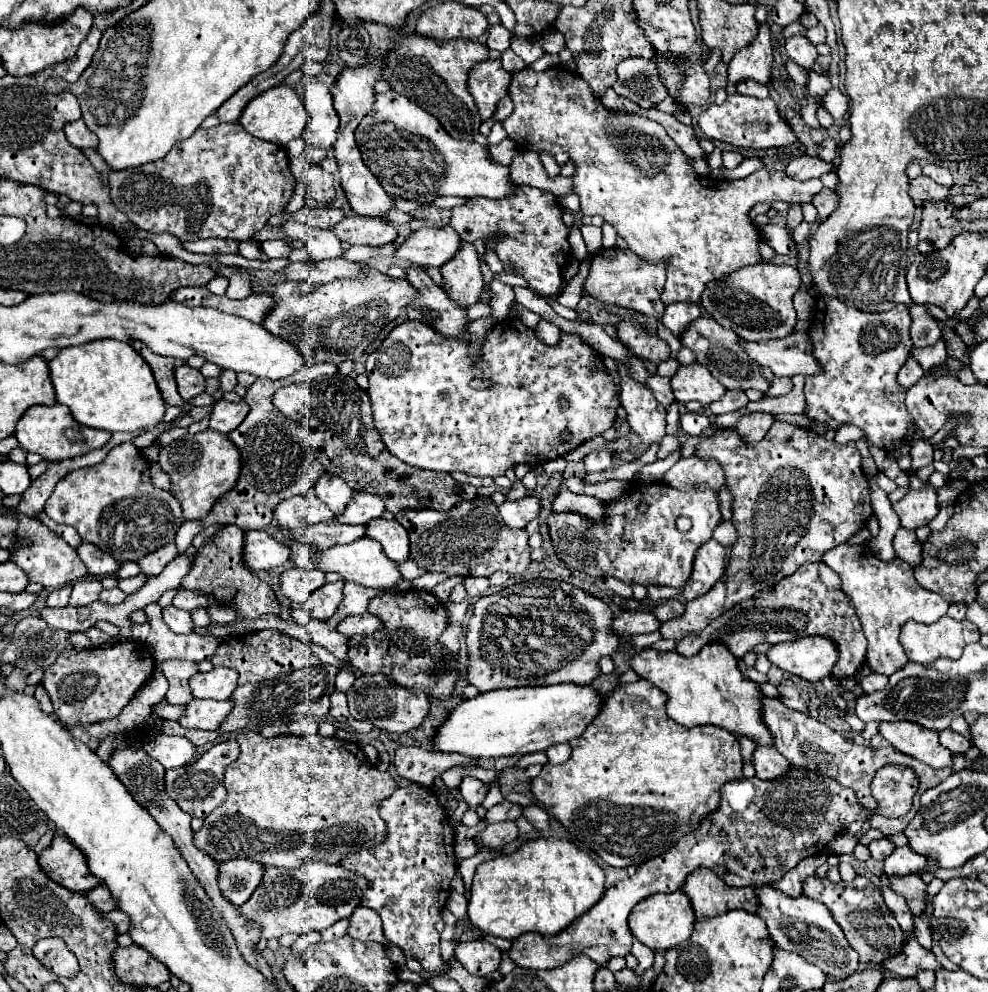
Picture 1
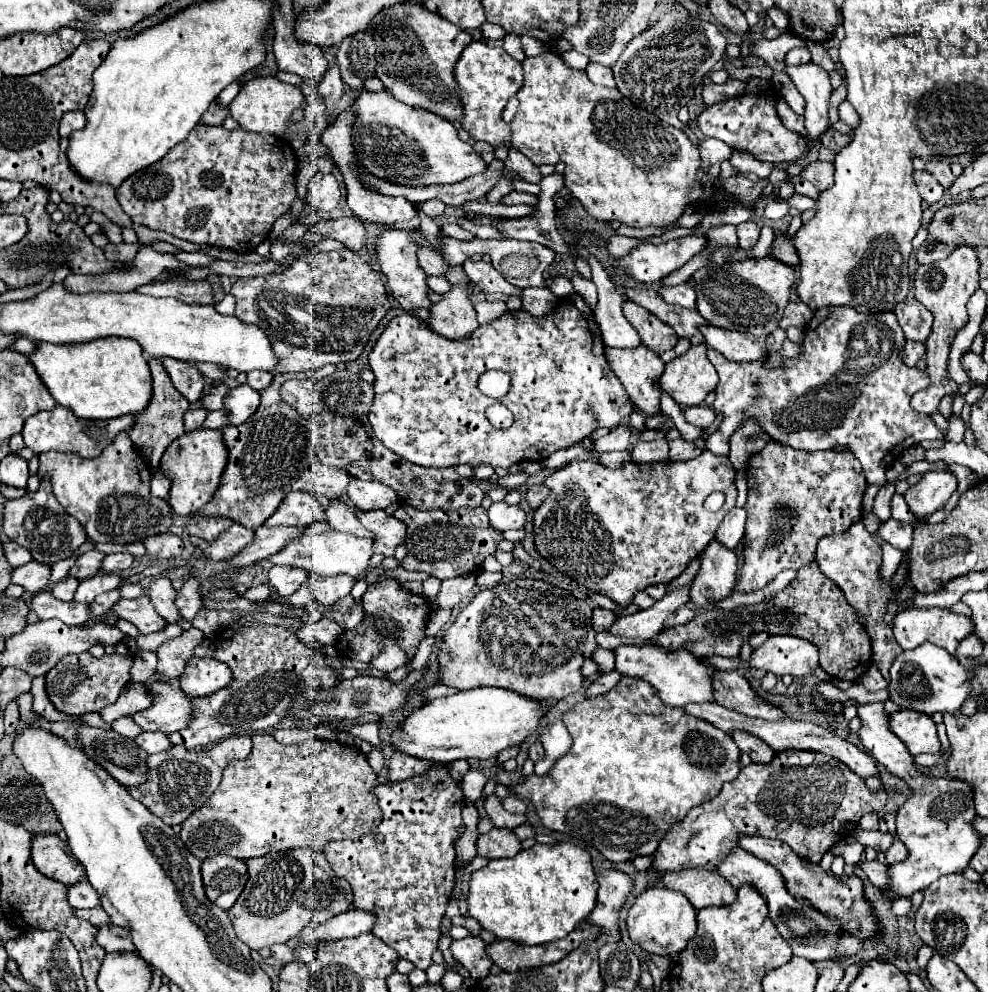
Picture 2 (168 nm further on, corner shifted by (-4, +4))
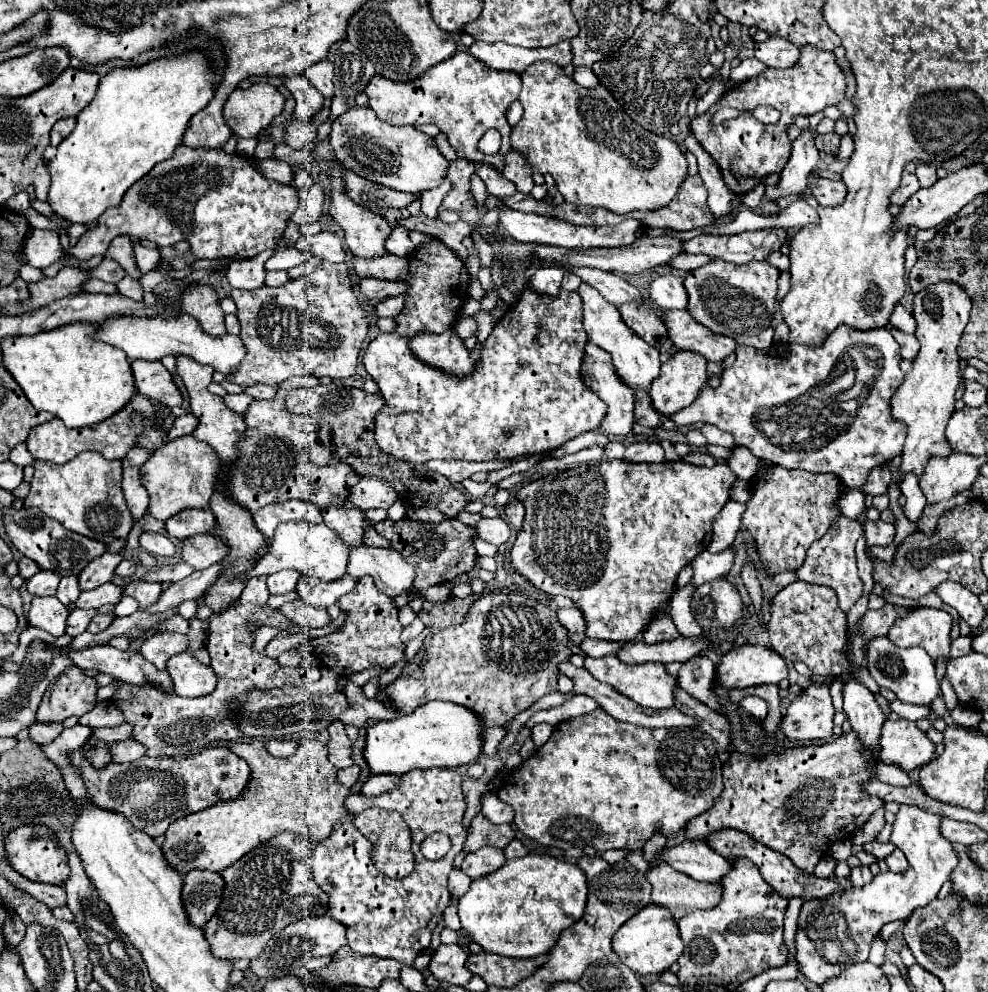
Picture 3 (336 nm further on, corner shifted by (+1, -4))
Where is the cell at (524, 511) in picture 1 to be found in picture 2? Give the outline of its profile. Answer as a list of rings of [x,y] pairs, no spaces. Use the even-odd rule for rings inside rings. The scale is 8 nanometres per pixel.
[[[495,501],[489,507],[489,521],[497,531],[519,529],[525,525],[527,513],[521,505],[507,505],[505,501]]]

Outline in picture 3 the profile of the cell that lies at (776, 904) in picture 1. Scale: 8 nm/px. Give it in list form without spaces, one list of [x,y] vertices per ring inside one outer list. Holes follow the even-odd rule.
[[[684,841],[676,847],[662,849],[654,855],[652,867],[668,863],[672,869],[686,873],[692,879],[698,881],[720,881],[728,871],[730,863],[722,855],[714,853],[706,841]]]

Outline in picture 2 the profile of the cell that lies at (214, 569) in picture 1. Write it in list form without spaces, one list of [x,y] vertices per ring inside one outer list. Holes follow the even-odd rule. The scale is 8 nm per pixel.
[[[193,515],[189,517],[189,523],[187,523],[187,531],[191,535],[197,535],[201,537],[203,541],[211,543],[215,541],[223,531],[227,531],[229,527],[233,525],[231,519],[225,519],[225,517],[199,517],[195,519]]]

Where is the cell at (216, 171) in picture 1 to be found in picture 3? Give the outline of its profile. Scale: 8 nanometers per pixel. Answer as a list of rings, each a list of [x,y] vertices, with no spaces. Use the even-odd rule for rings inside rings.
[[[178,145],[176,151],[174,151],[174,155],[172,155],[170,159],[166,159],[166,161],[154,165],[154,169],[152,169],[146,177],[142,177],[140,181],[136,181],[136,183],[126,191],[126,197],[122,199],[122,205],[120,205],[120,207],[114,207],[114,209],[108,209],[106,213],[102,213],[102,217],[98,219],[96,229],[86,231],[86,233],[80,237],[80,241],[76,243],[76,247],[70,247],[70,253],[72,253],[76,259],[80,259],[80,261],[92,261],[92,259],[102,257],[102,255],[106,253],[110,241],[112,241],[116,235],[130,233],[130,235],[136,237],[136,239],[146,239],[146,241],[156,243],[158,249],[160,249],[160,247],[174,245],[174,243],[178,243],[178,241],[188,241],[192,253],[194,253],[198,259],[224,259],[224,257],[228,257],[228,259],[246,259],[246,257],[258,255],[258,253],[264,251],[264,249],[274,249],[274,247],[276,247],[276,243],[278,243],[280,237],[284,235],[286,221],[288,221],[290,215],[296,211],[296,207],[298,207],[298,193],[296,193],[296,189],[286,187],[286,185],[280,185],[280,183],[276,183],[276,181],[264,179],[264,177],[256,171],[256,167],[252,165],[252,159],[248,159],[248,157],[244,157],[244,155],[234,155],[234,157],[232,157],[232,155],[224,153],[222,149],[190,149],[190,147],[186,147],[186,145]]]

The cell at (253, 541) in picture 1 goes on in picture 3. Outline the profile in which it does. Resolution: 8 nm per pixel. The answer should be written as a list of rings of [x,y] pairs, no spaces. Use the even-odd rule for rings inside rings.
[[[194,535],[182,541],[182,561],[202,571],[226,555],[226,545],[214,535]]]

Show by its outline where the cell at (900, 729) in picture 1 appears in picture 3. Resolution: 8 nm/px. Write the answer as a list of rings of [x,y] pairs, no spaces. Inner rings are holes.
[[[890,721],[882,725],[880,759],[888,765],[898,765],[906,773],[926,765],[934,755],[934,743],[920,731],[914,721]]]

